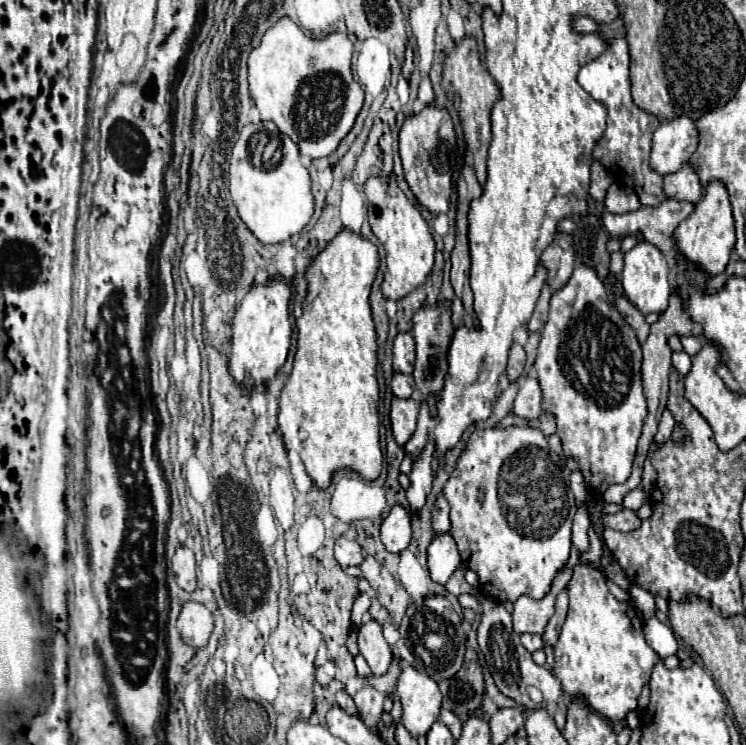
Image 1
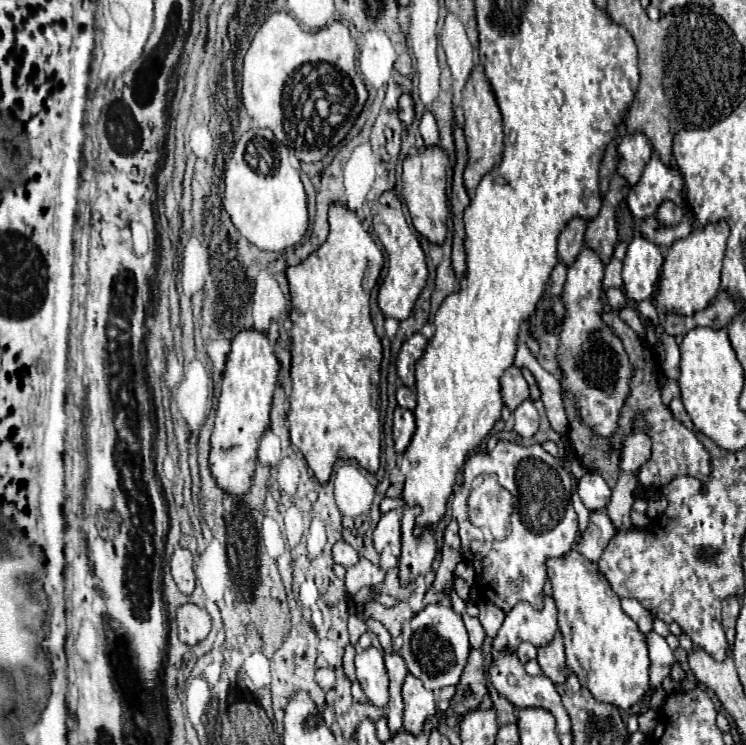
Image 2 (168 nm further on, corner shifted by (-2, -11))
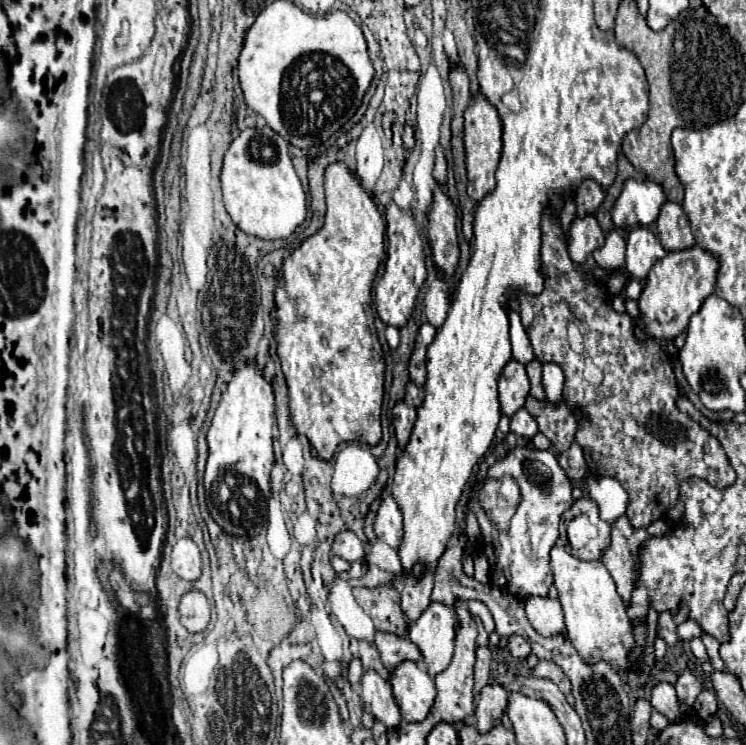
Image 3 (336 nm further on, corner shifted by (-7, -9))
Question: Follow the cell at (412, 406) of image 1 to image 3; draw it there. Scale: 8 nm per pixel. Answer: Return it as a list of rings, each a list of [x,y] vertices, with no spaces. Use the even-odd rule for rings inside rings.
[[[399,402],[393,408],[393,428],[395,428],[395,436],[397,436],[397,442],[399,442],[399,448],[407,446],[409,436],[411,436],[413,426],[415,426],[415,418],[417,418],[415,408],[407,406],[405,402]]]

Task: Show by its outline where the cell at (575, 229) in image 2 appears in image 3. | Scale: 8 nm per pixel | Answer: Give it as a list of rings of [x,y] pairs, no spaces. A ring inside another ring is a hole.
[[[593,180],[581,182],[581,186],[577,188],[577,198],[575,198],[577,218],[585,218],[589,214],[595,214],[599,204],[603,202],[603,198],[605,198],[605,194],[603,194],[601,186],[597,186],[597,182],[593,182]]]

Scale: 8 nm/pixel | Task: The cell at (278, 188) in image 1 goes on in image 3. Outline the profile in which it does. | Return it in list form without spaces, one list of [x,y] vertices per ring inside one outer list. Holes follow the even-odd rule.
[[[247,128],[231,142],[223,160],[223,204],[241,230],[261,240],[287,238],[307,218],[305,190],[295,174],[287,148],[289,142],[281,136],[267,130]]]

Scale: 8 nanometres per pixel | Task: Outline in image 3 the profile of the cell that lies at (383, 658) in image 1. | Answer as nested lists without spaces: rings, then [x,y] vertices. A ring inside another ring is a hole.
[[[367,670],[361,678],[361,700],[367,712],[373,714],[375,720],[381,720],[387,728],[399,726],[401,712],[395,702],[391,684],[377,670]]]

